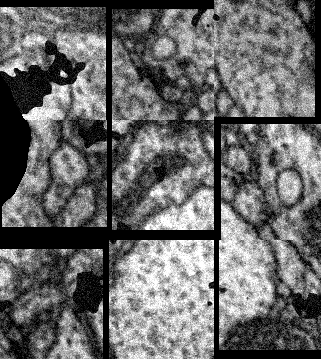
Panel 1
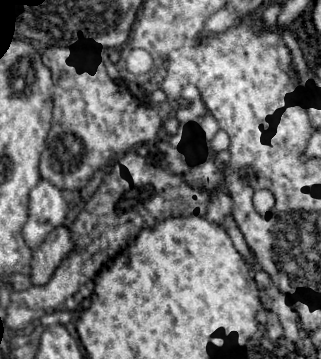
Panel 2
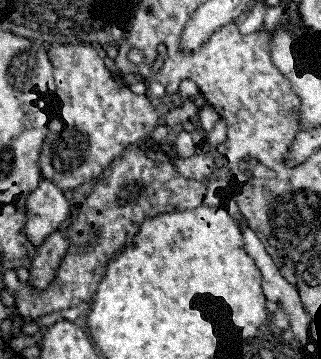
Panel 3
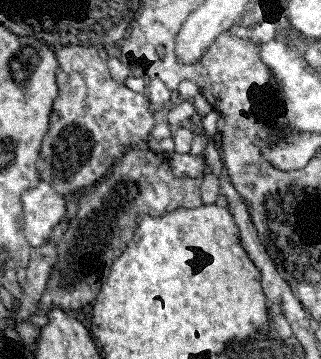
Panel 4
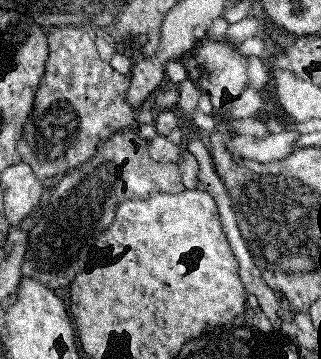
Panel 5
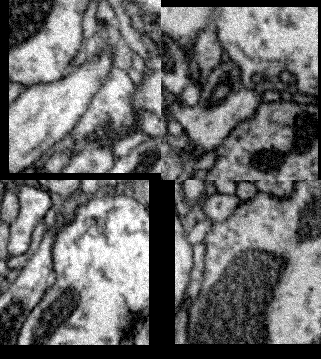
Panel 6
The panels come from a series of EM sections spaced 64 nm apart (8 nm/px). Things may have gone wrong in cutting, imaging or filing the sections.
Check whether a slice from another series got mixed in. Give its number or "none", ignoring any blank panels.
6

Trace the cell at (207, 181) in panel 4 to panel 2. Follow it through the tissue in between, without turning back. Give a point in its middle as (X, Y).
(220, 207)

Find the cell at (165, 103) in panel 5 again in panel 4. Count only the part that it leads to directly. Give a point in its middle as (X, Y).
(184, 112)

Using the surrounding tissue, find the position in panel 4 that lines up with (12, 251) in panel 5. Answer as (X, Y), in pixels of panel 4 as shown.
(33, 272)

